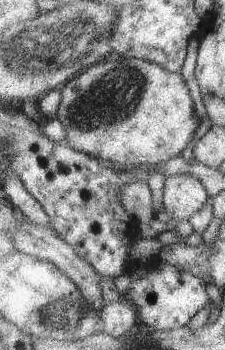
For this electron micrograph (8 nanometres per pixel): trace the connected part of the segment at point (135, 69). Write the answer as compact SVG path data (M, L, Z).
M112 55L87 68L62 86L62 100L57 117L67 128L67 143L75 150L97 159L125 164L126 167L157 165L179 156L195 138L195 132L199 128L195 102L181 73L169 72L157 62Z

